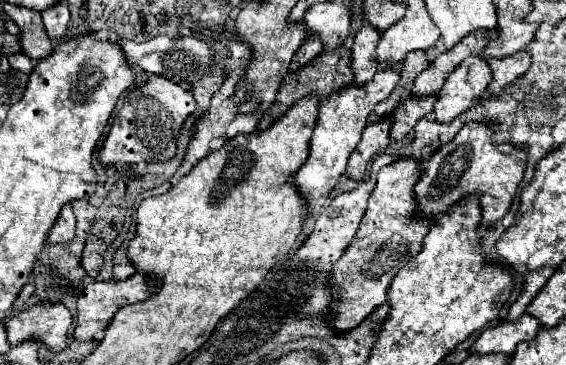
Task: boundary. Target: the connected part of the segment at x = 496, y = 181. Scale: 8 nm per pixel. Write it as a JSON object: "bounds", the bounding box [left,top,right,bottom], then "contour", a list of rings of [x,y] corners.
{"bounds":[413,122,525,224],"contour":[[[469,122],[465,124],[459,134],[441,146],[423,168],[421,178],[413,186],[419,216],[425,220],[433,220],[437,216],[437,208],[453,206],[465,196],[477,196],[481,202],[481,224],[495,224],[499,222],[517,192],[519,182],[523,180],[525,170],[525,152],[517,150],[513,144],[495,146],[491,140],[491,130],[485,124]]]}

